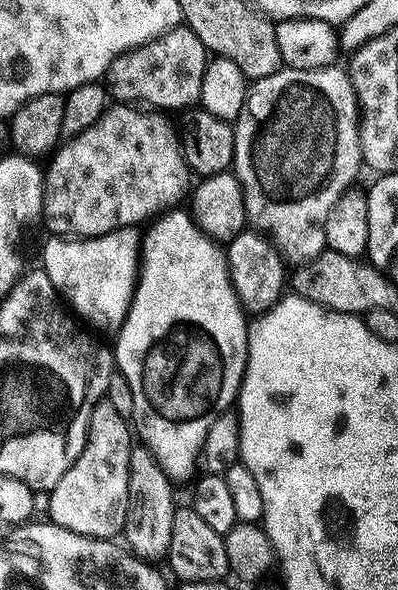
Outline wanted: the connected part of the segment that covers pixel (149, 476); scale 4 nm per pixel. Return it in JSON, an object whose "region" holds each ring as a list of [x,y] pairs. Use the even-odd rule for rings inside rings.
{"region":[[[141,445],[131,446],[130,449],[130,472],[128,473],[128,489],[126,490],[126,527],[124,523],[124,535],[126,531],[125,546],[130,546],[129,554],[135,560],[157,564],[165,560],[166,549],[170,544],[170,533],[176,504],[174,495],[170,492],[171,480],[158,467],[158,463],[151,458],[149,451]]]}

